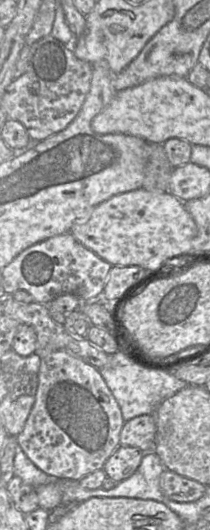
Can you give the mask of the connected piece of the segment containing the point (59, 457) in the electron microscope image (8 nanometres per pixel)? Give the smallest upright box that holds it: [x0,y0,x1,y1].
[16,351,125,481]

